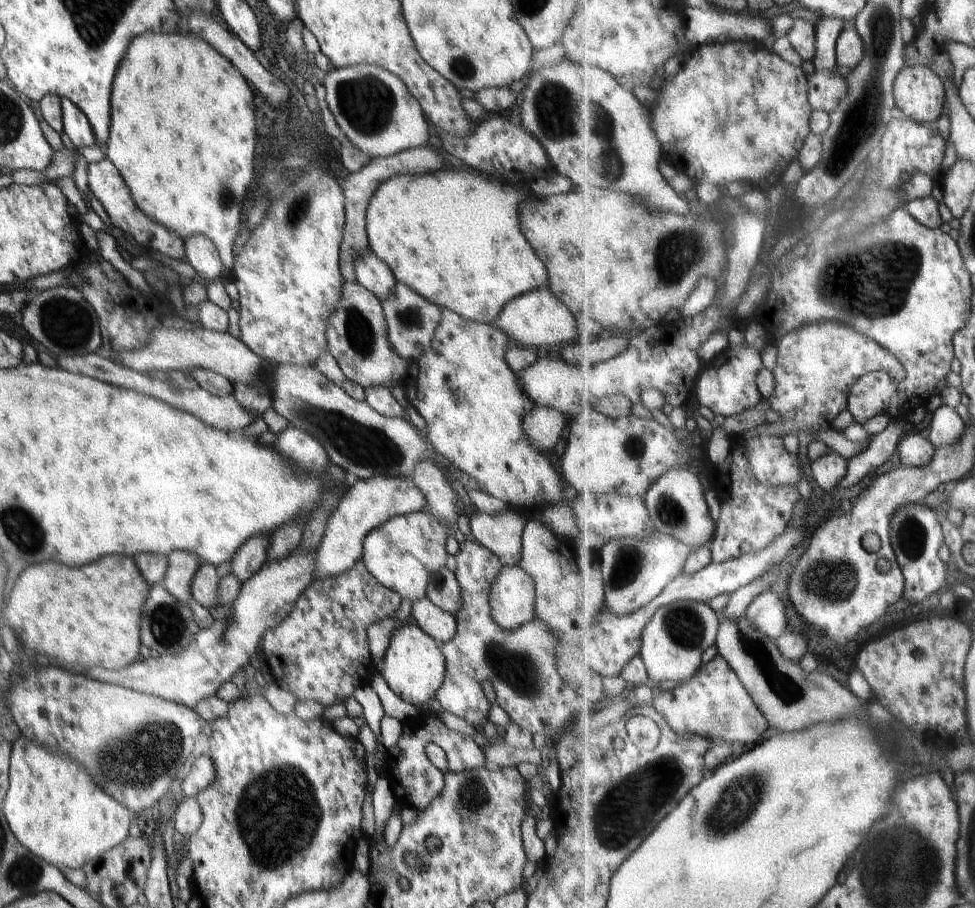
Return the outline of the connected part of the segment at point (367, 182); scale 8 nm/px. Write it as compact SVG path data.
M428 146L413 148L387 157L371 158L369 163L357 173L346 173L343 180L339 179L339 185L344 193L345 225L340 245L339 269L346 282L356 282L355 261L369 249L369 240L365 227L367 206L380 184L390 177L398 175L421 175L442 169L444 160L437 152L432 152Z

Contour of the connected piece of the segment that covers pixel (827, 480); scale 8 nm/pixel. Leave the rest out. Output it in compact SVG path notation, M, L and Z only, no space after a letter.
M832 452L815 460L811 469L819 486L826 490L838 489L849 476L849 460L840 453Z

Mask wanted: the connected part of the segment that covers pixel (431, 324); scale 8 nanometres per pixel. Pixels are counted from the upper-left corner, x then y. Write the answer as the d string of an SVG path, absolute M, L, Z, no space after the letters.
M399 281L395 282L393 293L380 302L386 321L387 342L402 358L415 361L435 338L435 330L441 321L441 308Z

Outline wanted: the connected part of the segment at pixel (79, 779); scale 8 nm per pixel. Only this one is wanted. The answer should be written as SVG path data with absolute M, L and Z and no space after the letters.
M22 736L11 744L9 787L2 808L9 829L24 848L51 865L71 869L82 869L82 865L89 860L124 842L129 835L128 828L133 819L133 812L129 811L125 804L120 804L106 792L102 792L77 762L66 755L50 754L31 738Z

